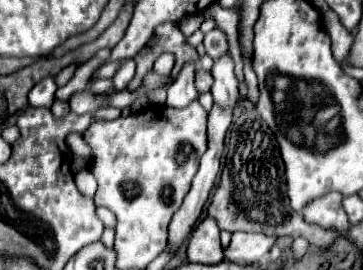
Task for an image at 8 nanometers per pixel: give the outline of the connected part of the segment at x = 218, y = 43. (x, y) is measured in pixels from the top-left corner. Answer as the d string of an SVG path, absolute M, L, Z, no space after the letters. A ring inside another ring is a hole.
M212 29L212 31L206 33L206 37L204 37L204 47L206 47L206 53L208 53L214 61L220 59L220 57L224 57L224 55L228 55L229 47L226 33L220 31L220 29Z

